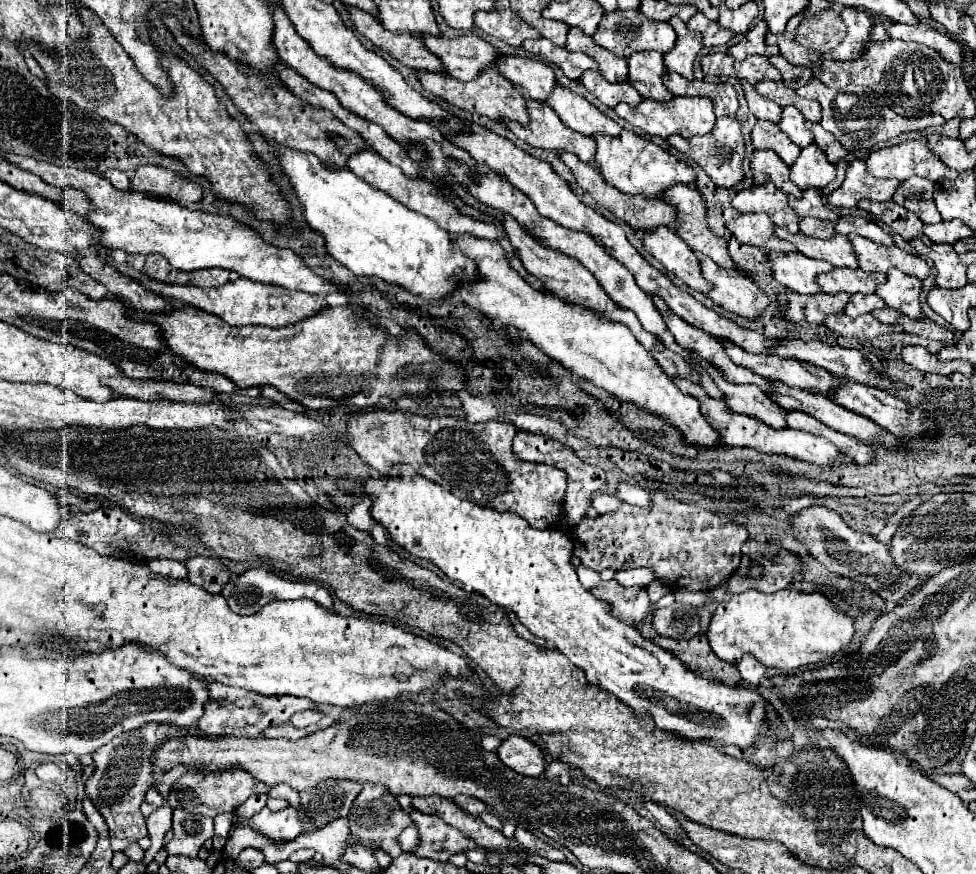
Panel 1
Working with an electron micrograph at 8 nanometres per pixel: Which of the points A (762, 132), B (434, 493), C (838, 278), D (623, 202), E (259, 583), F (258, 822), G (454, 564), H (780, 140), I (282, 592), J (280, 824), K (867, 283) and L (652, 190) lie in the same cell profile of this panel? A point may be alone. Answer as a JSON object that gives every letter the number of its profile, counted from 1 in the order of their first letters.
{"A":1,"B":2,"C":3,"D":4,"E":5,"F":6,"G":2,"H":1,"I":5,"J":6,"K":3,"L":7}

